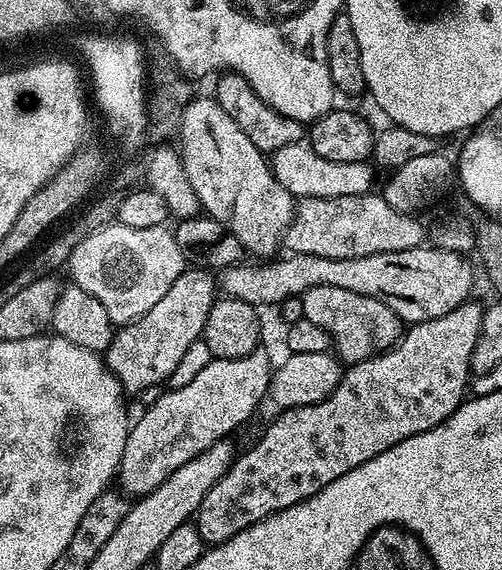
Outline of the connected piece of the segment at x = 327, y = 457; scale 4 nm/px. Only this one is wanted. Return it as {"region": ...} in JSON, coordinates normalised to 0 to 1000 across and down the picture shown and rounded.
{"region":[[[932,525],[902,539],[902,546],[871,553],[871,560],[825,565],[769,619],[691,640],[671,679],[647,700],[616,714],[562,719],[556,733],[518,763],[516,775],[486,795],[482,789],[456,826],[448,826],[448,833],[416,854],[408,875],[400,875],[384,919],[406,953],[414,958],[448,953],[488,932],[488,925],[622,872],[639,854],[663,847],[663,840],[679,840],[679,833],[759,798],[759,791],[775,791],[775,784],[894,735],[906,716],[922,709],[934,682],[938,623],[958,581],[962,544],[960,533]]]}

